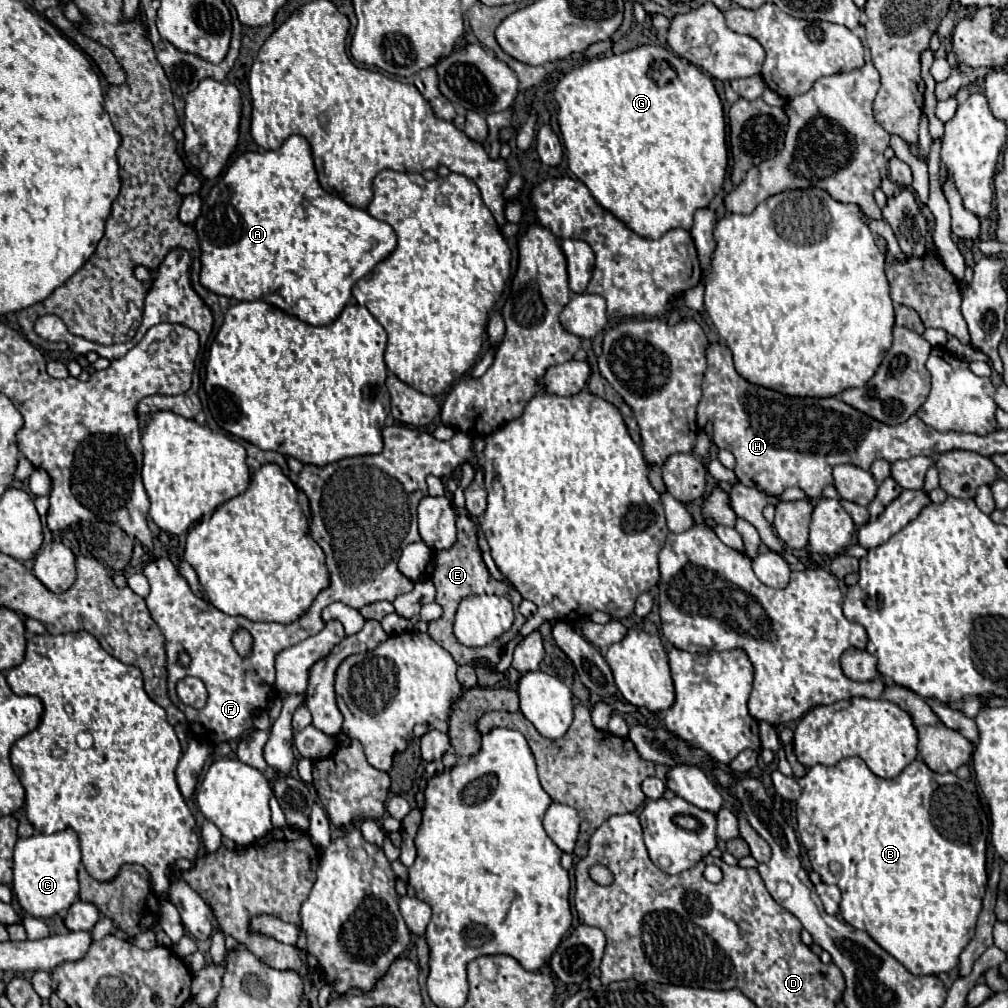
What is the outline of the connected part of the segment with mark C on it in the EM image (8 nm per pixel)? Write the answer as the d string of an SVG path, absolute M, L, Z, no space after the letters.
M72 828L54 832L54 834L50 834L50 836L46 836L46 834L34 834L34 836L30 836L30 838L20 838L18 844L16 844L16 850L14 850L14 888L12 888L12 890L14 890L14 896L16 896L18 904L22 906L22 910L28 912L30 916L38 916L38 918L62 914L64 910L68 910L68 908L78 900L78 866L80 866L80 842L78 842L78 834L76 834Z

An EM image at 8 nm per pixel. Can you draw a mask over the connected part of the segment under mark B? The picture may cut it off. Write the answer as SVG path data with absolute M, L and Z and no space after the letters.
M842 758L834 766L812 766L806 768L804 776L794 776L796 782L802 788L802 796L796 800L796 818L798 818L798 832L800 832L800 842L808 854L808 860L812 864L812 870L820 874L822 882L828 884L828 879L838 879L836 886L842 892L842 902L840 902L840 912L842 918L862 930L868 932L886 952L890 952L900 964L904 964L912 974L916 976L926 976L926 974L942 974L950 972L952 968L958 966L960 952L966 948L966 944L974 938L974 928L978 914L982 910L982 896L986 888L986 838L990 832L988 818L982 810L978 790L974 782L960 780L956 774L936 774L932 772L922 760L914 760L910 766L906 766L900 776L896 778L880 778L872 774L862 758Z

